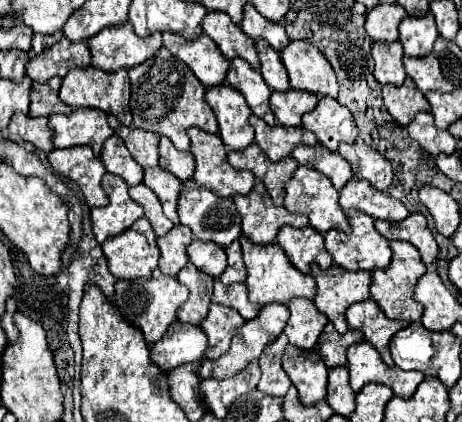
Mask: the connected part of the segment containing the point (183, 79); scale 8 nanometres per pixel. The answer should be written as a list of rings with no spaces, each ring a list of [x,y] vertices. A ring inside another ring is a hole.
[[[164,46],[156,52],[156,56],[148,58],[146,62],[128,68],[130,76],[130,86],[132,86],[132,100],[130,100],[130,110],[134,116],[134,126],[142,130],[150,130],[158,136],[168,136],[172,144],[180,150],[190,148],[190,140],[186,130],[190,126],[198,126],[206,132],[216,134],[218,132],[218,122],[204,100],[204,84],[192,74],[192,70],[178,58],[174,58]]]

